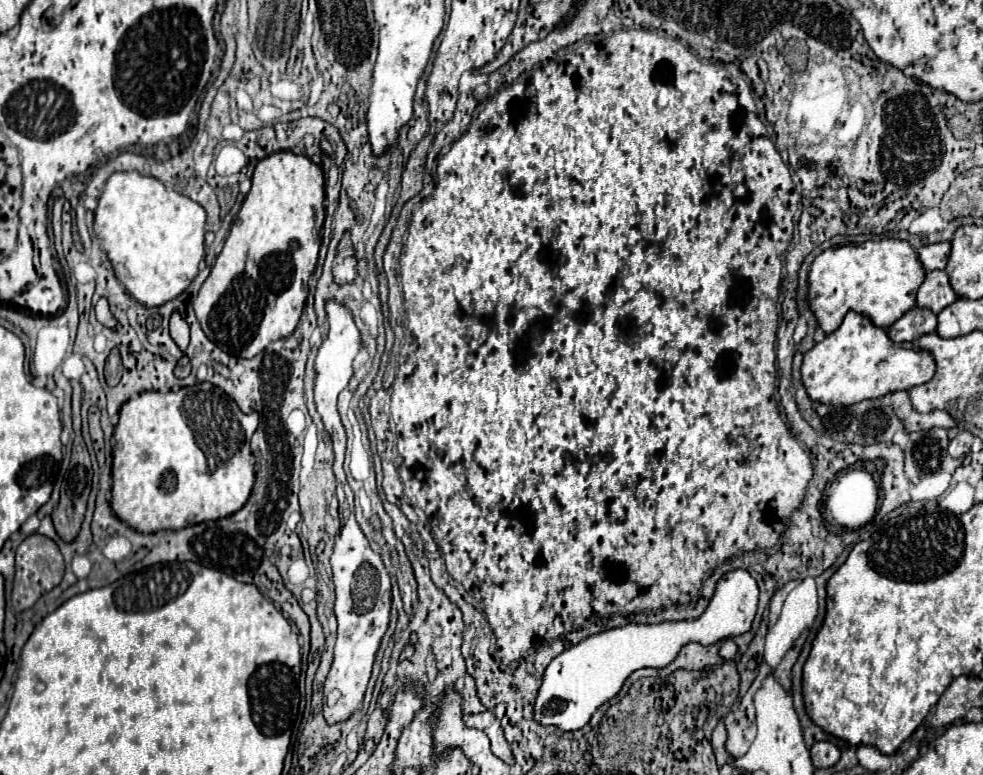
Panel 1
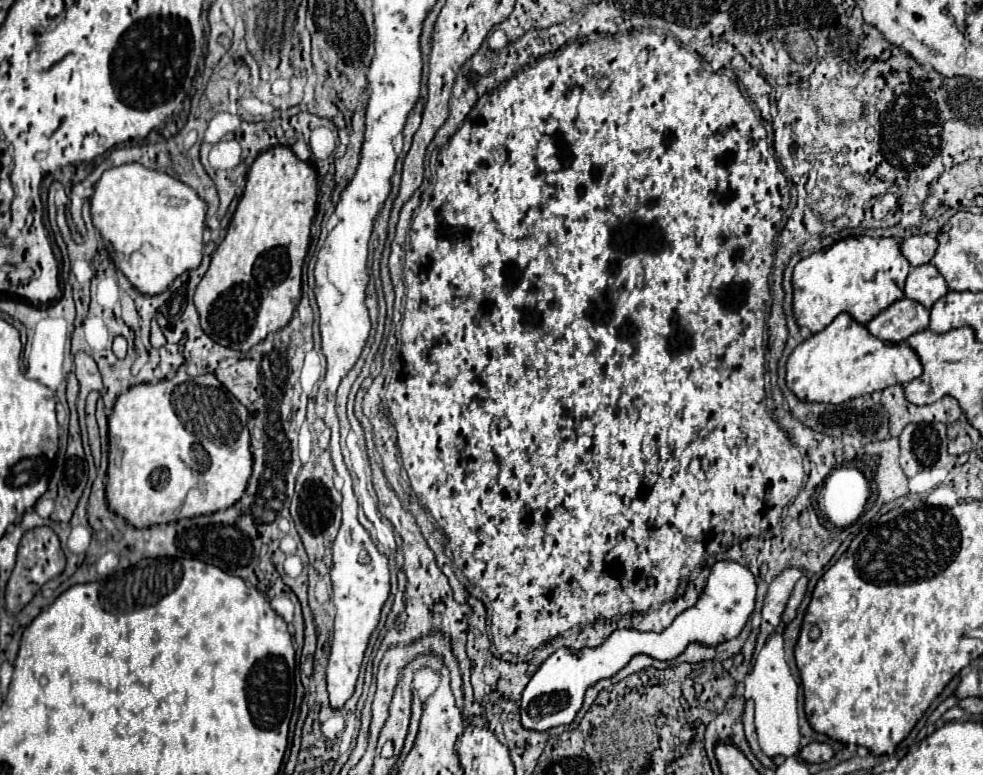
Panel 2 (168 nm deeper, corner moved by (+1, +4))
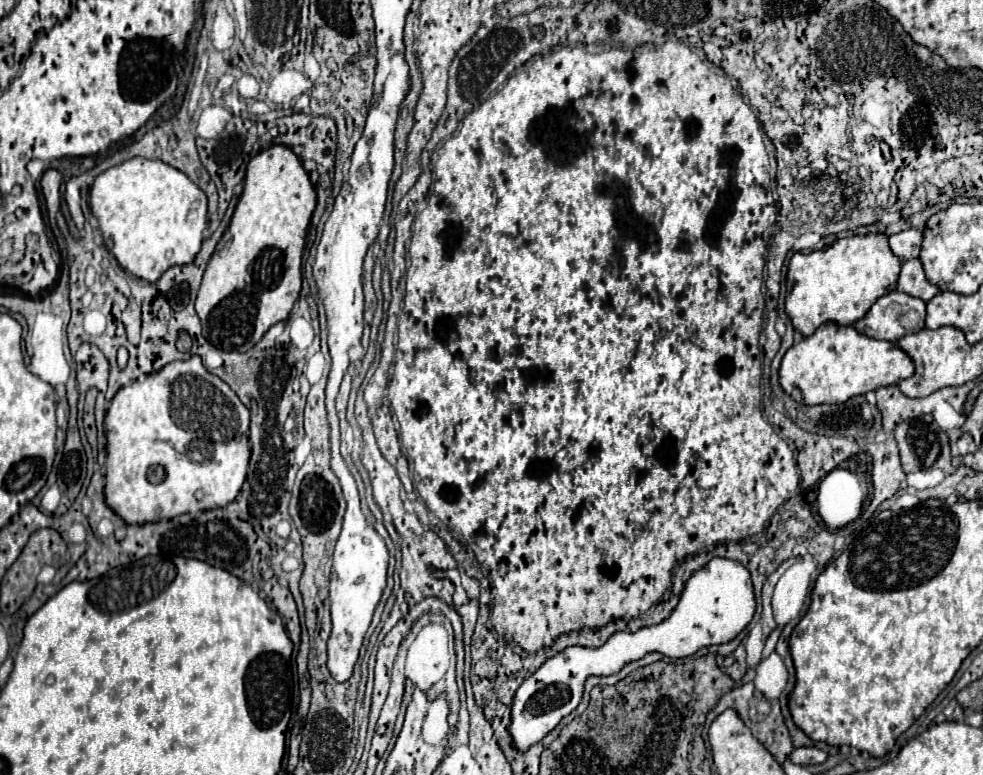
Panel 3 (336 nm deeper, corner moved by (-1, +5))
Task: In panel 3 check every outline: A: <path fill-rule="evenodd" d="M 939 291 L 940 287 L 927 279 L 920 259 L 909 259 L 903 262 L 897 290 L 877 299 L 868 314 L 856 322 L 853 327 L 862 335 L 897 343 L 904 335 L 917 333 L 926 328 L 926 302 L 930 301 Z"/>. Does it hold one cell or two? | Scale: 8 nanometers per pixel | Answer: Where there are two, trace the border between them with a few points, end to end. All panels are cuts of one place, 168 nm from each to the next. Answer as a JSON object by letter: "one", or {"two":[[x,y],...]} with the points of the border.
{"A":{"two":[[896,290],[921,298],[925,302]]}}

